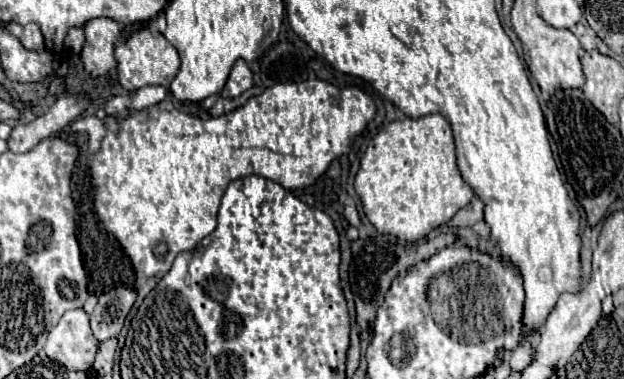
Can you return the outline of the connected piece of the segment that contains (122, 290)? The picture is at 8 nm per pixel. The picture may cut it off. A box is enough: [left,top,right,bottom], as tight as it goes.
[90,285,136,341]

